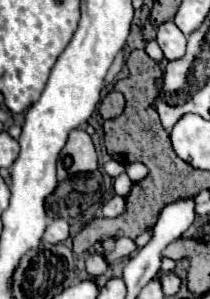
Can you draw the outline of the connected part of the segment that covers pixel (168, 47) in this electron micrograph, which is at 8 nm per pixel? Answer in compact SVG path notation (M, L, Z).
M165 22L157 28L157 44L161 46L167 60L177 60L185 56L187 36L173 22Z

